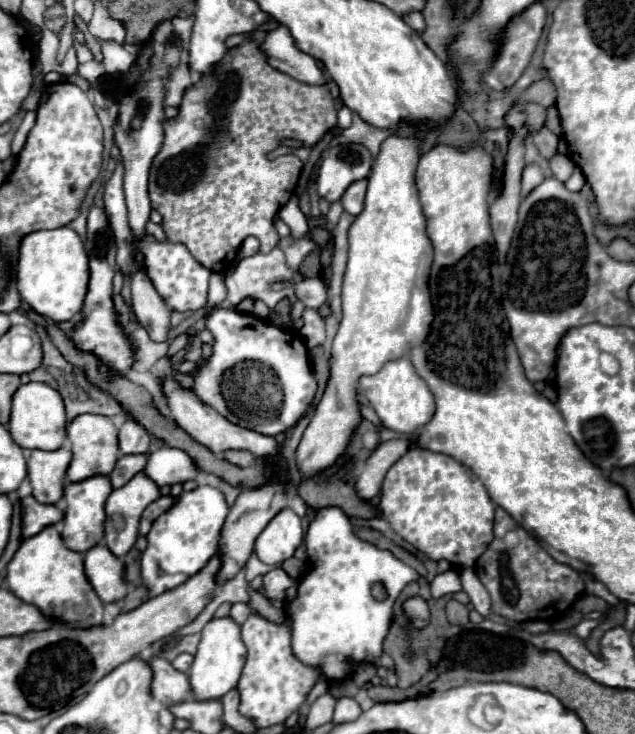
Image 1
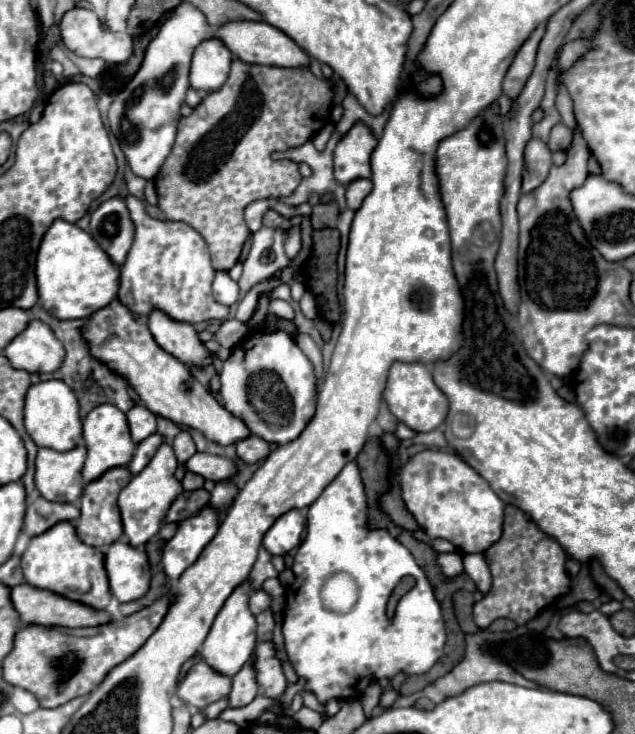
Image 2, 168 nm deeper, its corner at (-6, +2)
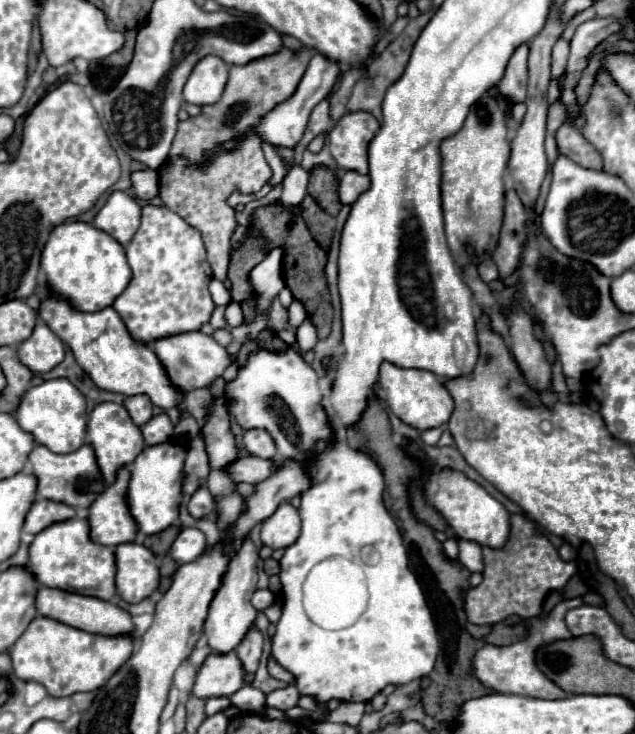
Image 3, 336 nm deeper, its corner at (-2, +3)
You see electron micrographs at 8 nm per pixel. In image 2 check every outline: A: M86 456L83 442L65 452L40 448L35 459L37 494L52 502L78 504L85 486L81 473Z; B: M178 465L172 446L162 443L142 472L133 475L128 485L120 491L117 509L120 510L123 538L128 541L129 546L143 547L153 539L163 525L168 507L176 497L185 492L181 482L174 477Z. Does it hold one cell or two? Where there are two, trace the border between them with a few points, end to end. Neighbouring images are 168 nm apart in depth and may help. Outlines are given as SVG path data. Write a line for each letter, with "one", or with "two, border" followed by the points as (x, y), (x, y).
A: one
B: one

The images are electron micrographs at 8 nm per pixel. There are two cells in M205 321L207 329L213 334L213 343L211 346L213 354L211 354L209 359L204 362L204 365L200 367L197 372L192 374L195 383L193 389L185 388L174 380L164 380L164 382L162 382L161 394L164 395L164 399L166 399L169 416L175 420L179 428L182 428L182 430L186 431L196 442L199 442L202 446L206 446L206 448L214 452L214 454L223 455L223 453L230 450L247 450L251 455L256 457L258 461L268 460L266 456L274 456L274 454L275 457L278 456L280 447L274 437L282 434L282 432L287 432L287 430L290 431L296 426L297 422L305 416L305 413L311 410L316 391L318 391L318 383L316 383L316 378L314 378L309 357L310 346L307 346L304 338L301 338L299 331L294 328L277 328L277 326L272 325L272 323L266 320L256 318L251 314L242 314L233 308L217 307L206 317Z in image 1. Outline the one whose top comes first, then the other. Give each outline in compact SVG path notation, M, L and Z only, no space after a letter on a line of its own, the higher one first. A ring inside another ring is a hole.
M217 307L205 319L207 329L213 334L213 354L204 365L192 374L195 395L202 403L214 407L229 422L254 430L264 436L278 436L290 431L311 410L318 383L314 378L310 346L294 328L281 329L251 314L242 314L233 308Z
M164 380L161 387L161 394L166 399L169 416L175 420L179 428L182 428L196 442L206 446L214 454L223 455L223 453L230 450L247 450L258 461L268 460L266 456L274 456L274 454L275 457L278 456L280 447L274 437L264 436L264 434L259 434L259 432L254 432L254 430L248 430L248 428L242 428L242 426L229 422L222 414L215 411L214 407L202 403L202 400L195 395L194 389L185 388L174 380Z

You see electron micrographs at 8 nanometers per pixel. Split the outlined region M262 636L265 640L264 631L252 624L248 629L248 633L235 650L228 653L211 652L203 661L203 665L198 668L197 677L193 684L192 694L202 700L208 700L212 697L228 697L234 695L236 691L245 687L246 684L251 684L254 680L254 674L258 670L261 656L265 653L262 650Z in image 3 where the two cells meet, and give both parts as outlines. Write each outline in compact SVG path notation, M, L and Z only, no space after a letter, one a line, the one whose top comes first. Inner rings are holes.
M252 624L244 639L235 648L240 661L242 661L242 666L246 670L247 684L251 684L252 680L254 680L254 674L258 670L260 658L265 653L265 649L262 650L262 636L265 640L264 631Z
M235 650L228 653L211 652L197 673L192 694L202 700L234 695L247 684L246 670Z

